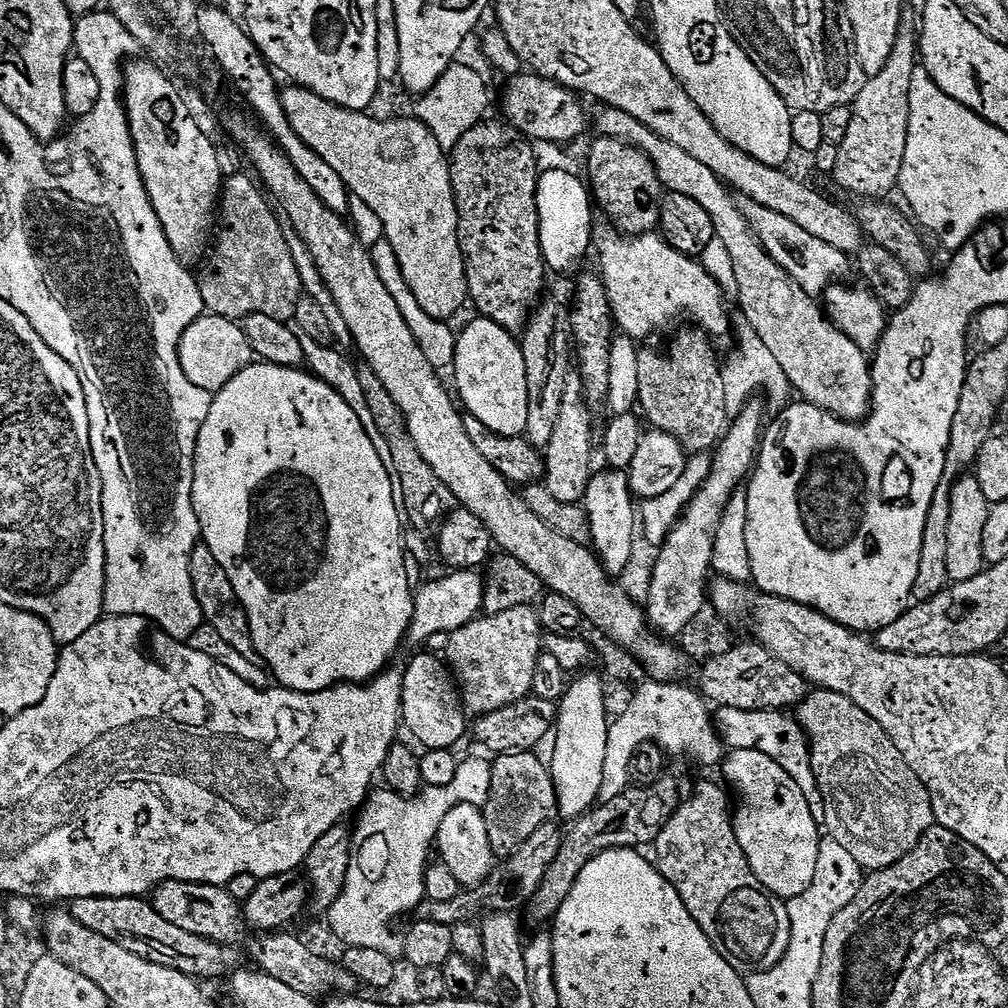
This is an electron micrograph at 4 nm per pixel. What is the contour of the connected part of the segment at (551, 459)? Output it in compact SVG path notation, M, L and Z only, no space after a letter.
M569 374L566 390L562 390L562 410L558 410L558 422L554 422L554 435L550 437L544 458L543 483L563 504L579 504L584 499L588 483L592 481L592 412L587 408L584 383L579 375Z

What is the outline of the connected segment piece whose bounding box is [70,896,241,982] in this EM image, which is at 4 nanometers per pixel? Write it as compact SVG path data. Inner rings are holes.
M138 896L78 898L71 901L70 911L74 919L82 922L82 926L94 930L94 934L102 934L102 938L110 938L110 942L118 942L122 950L130 950L130 954L138 954L138 958L154 962L154 966L170 966L170 970L178 970L201 982L212 980L239 965L236 964L240 960L239 947L219 944L173 926L162 918L162 914L158 914L158 910L154 910L151 902Z

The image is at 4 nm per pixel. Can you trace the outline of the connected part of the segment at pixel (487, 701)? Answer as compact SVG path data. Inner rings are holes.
M524 605L493 616L484 614L448 638L446 663L469 713L483 714L510 706L529 695L534 666L542 651L542 629L535 607Z

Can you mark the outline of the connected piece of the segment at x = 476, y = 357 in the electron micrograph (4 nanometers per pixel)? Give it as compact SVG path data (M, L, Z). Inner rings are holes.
M483 318L475 319L470 321L464 329L459 329L456 337L454 373L456 372L457 389L455 388L455 391L458 393L459 403L466 409L467 415L478 418L482 426L490 426L494 434L524 436L526 414L530 410L530 398L526 394L526 358L520 349L521 341L513 333L498 326L498 322Z

